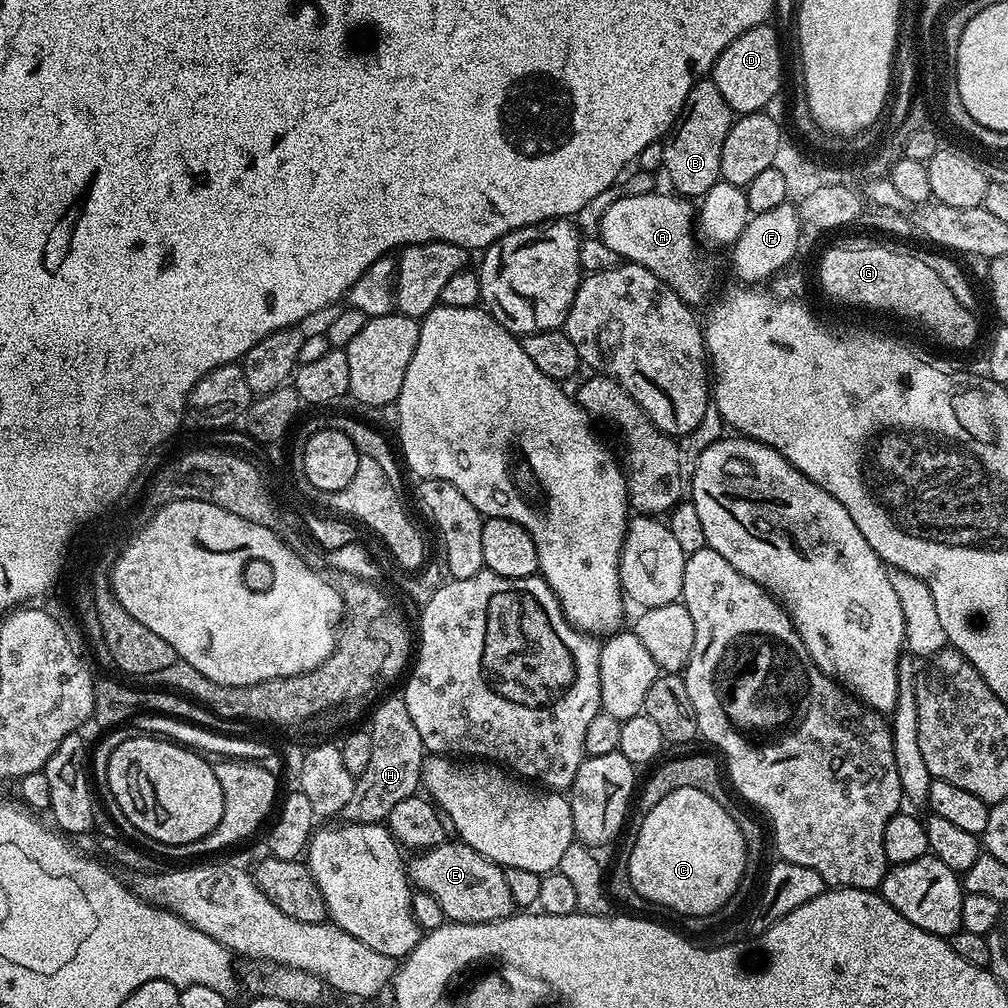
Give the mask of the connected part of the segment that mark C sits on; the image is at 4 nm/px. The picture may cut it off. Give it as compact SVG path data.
M674 790L674 794L666 794L646 818L642 818L642 826L631 841L626 861L629 864L630 882L637 891L639 899L652 904L661 904L681 917L690 915L709 915L719 911L738 890L742 878L748 851L744 845L744 835L738 826L735 815L729 809L714 802L710 794L702 794L702 790Z

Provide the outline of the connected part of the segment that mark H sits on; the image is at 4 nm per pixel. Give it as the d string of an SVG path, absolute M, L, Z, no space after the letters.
M385 695L371 709L372 725L366 728L370 734L370 762L366 762L366 770L356 777L354 794L344 807L342 816L349 824L379 824L387 821L390 810L394 810L402 798L417 795L421 787L420 775L426 759L424 743L422 738L418 738L418 730L410 719L410 710L406 710L403 695L392 695Z

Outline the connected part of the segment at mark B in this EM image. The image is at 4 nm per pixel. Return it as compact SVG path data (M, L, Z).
M711 78L699 80L686 94L686 102L676 115L672 130L663 141L664 166L663 175L668 175L672 183L671 191L684 198L702 198L711 188L721 183L722 146L726 143L726 134L734 119L732 108L722 98L718 86Z

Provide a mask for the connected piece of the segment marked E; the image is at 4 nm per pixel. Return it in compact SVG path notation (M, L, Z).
M445 842L417 851L413 856L416 857L406 864L409 881L419 891L434 894L449 921L458 924L494 923L513 915L514 905L506 887L504 869L485 856L479 856L468 844Z

